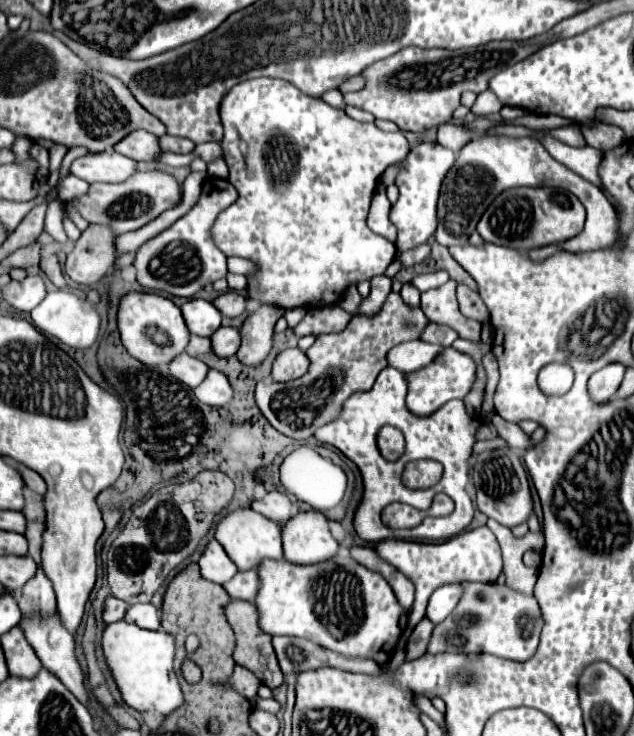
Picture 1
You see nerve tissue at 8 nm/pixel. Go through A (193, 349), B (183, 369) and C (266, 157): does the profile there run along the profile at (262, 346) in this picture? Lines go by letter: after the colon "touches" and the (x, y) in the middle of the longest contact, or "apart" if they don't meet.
A: apart
B: apart
C: touches (274, 305)

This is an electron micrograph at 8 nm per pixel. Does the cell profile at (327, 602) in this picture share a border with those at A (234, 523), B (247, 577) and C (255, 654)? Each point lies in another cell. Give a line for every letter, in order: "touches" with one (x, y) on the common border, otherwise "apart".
A: touches (268, 559)
B: touches (259, 585)
C: touches (258, 622)

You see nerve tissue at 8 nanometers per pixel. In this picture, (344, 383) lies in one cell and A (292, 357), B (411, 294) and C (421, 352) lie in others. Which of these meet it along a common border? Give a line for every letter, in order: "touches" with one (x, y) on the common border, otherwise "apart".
A: touches (299, 376)
B: touches (406, 303)
C: touches (396, 345)

